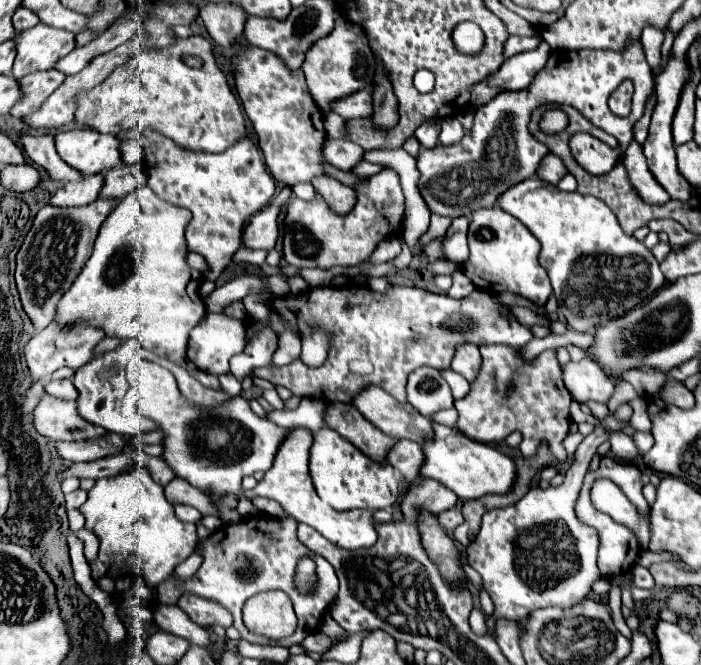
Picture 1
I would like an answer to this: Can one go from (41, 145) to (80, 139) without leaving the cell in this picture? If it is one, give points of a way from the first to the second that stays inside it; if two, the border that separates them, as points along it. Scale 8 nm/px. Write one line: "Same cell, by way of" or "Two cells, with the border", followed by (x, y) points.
Two cells, with the border (54, 133), (55, 147), (59, 151), (60, 158), (68, 166), (75, 168), (84, 175)

